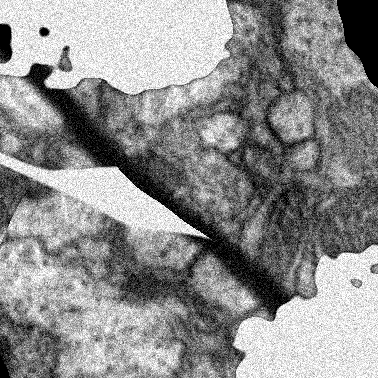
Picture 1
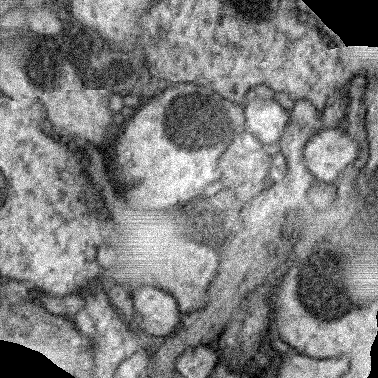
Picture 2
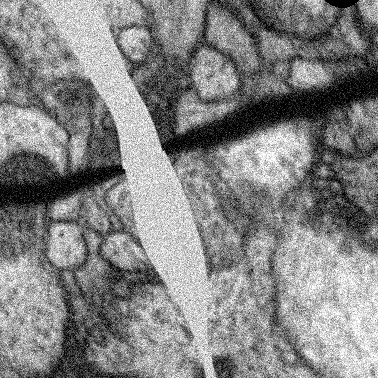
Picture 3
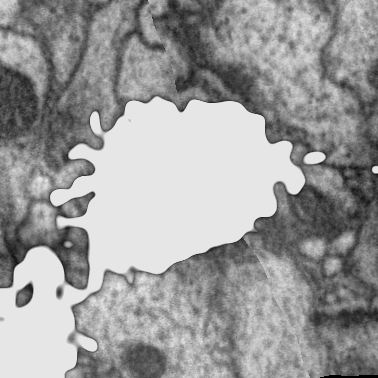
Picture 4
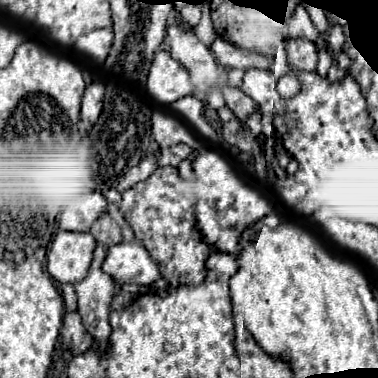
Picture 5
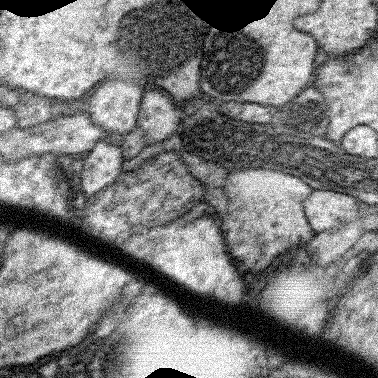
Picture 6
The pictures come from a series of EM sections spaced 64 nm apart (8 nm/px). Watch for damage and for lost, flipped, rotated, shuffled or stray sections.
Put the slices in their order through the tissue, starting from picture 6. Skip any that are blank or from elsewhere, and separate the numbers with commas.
6, 5, 3, 1, 4, 2

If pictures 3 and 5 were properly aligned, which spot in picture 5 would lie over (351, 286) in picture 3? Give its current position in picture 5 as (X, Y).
(315, 286)

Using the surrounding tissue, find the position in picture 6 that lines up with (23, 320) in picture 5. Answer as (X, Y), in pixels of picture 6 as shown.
(57, 56)

